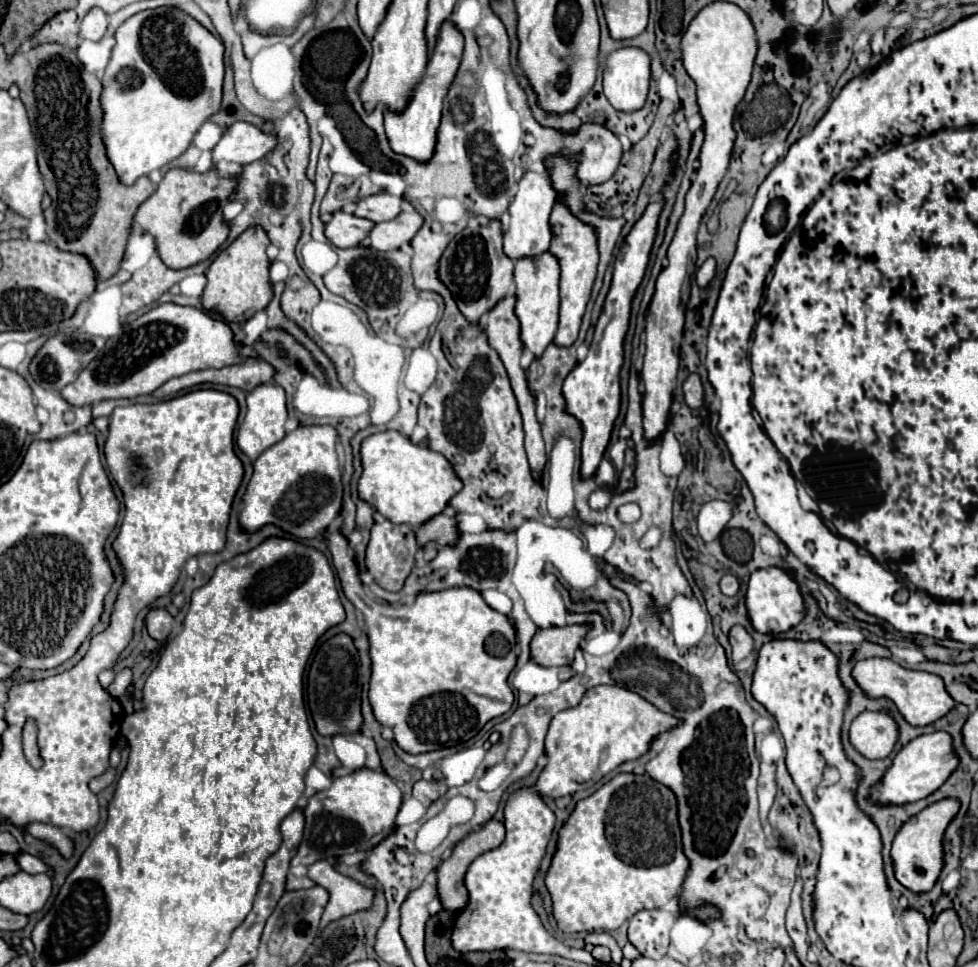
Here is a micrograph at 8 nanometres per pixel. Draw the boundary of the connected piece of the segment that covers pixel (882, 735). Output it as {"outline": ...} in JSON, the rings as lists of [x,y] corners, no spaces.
{"outline":[[[864,711],[852,721],[848,739],[866,759],[884,759],[894,749],[898,727],[888,713]]]}

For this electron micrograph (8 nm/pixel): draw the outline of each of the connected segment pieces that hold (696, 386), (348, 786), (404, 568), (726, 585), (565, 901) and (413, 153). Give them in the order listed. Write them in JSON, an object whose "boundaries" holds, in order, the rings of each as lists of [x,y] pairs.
{"boundaries":[[[[690,375],[686,381],[684,381],[684,403],[690,407],[690,409],[696,409],[702,405],[702,383],[700,383],[700,377],[698,375]]],[[[362,767],[350,775],[332,779],[332,785],[326,791],[314,793],[302,809],[306,819],[304,837],[298,853],[292,859],[292,865],[312,865],[320,859],[336,859],[340,855],[378,845],[392,833],[400,801],[402,793],[394,779],[386,773]]],[[[390,521],[376,523],[370,531],[370,541],[366,547],[366,569],[372,573],[376,583],[386,591],[400,591],[406,577],[410,575],[414,567],[414,555],[416,555],[418,543],[414,537],[414,529],[406,523],[394,525]]],[[[722,577],[720,579],[720,591],[724,593],[724,595],[736,595],[736,591],[738,591],[738,579],[736,577]]],[[[620,773],[594,795],[578,801],[560,831],[544,883],[564,933],[612,931],[638,911],[674,899],[686,873],[688,859],[680,851],[672,791],[646,773]]],[[[444,23],[440,29],[438,41],[436,41],[436,51],[432,59],[428,61],[426,67],[426,77],[416,85],[416,95],[412,97],[412,103],[408,103],[408,111],[404,115],[384,115],[384,127],[386,127],[386,137],[394,153],[406,155],[418,163],[428,163],[436,151],[436,135],[438,135],[438,125],[442,119],[442,101],[448,93],[448,87],[458,71],[460,59],[462,59],[462,47],[464,47],[464,37],[462,33],[452,25]]]]}

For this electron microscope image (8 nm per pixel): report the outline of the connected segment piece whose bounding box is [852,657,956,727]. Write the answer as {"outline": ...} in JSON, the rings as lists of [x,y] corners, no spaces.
{"outline":[[[882,657],[862,659],[854,665],[852,679],[870,699],[882,699],[882,697],[890,699],[898,707],[902,717],[914,727],[924,727],[924,725],[934,723],[936,719],[944,717],[956,705],[954,699],[946,693],[944,681],[938,675],[904,669],[892,659],[882,659]]]}

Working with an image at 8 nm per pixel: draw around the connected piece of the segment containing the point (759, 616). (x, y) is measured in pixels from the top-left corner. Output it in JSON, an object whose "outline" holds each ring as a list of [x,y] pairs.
{"outline":[[[764,567],[750,575],[744,603],[746,603],[748,619],[758,633],[770,633],[770,635],[784,633],[796,627],[804,617],[804,603],[796,581],[778,567]]]}

